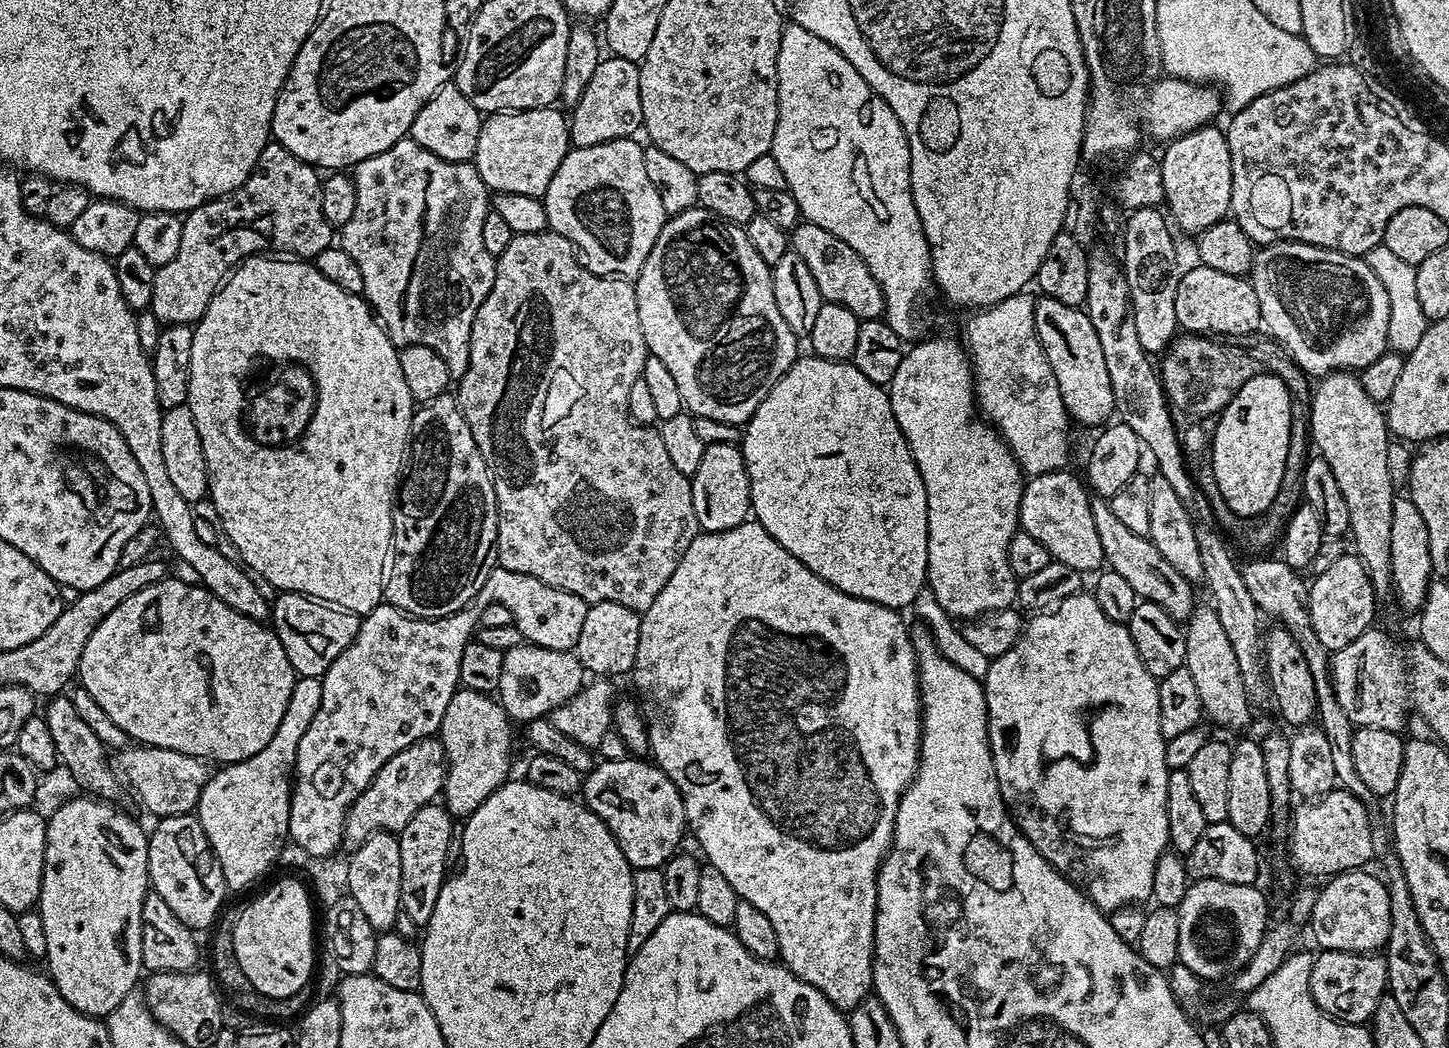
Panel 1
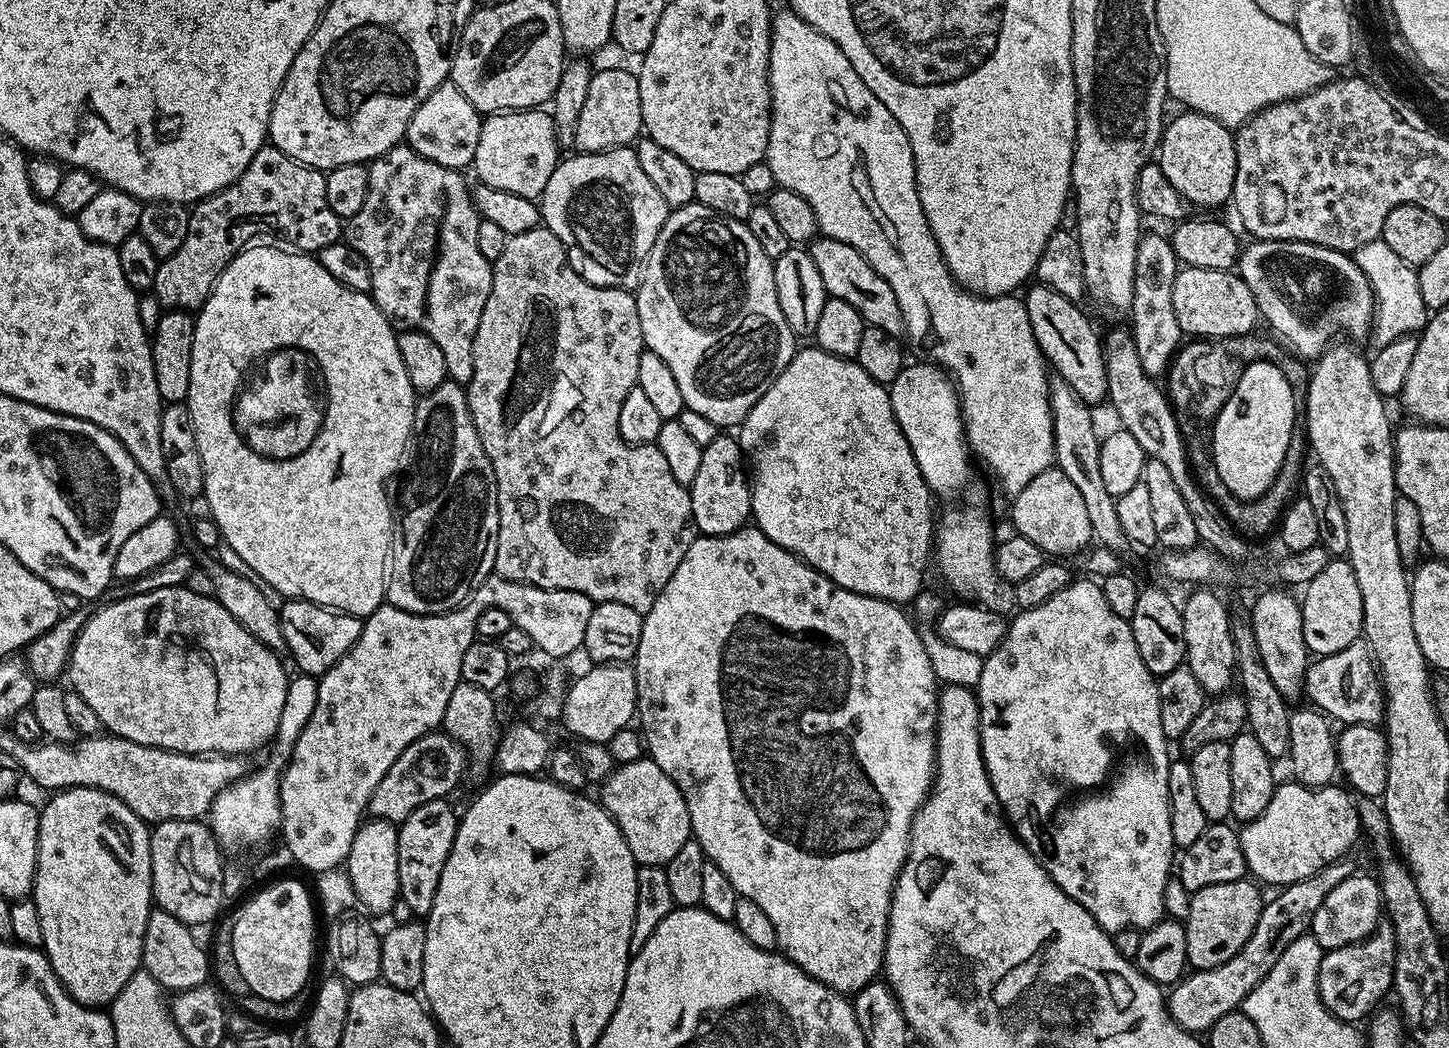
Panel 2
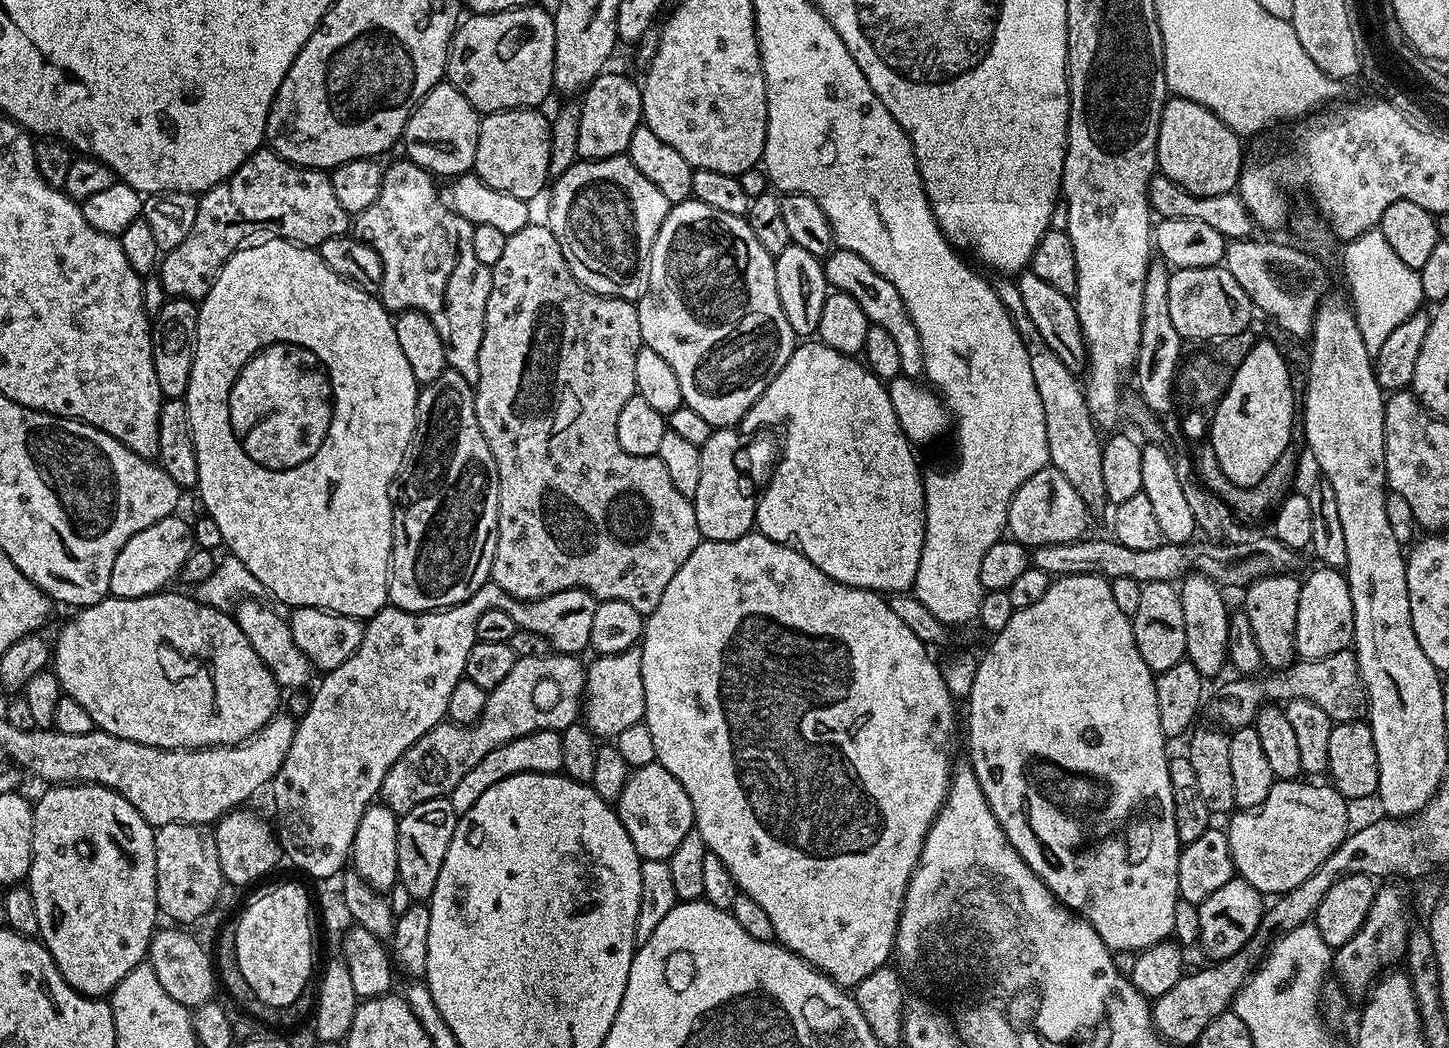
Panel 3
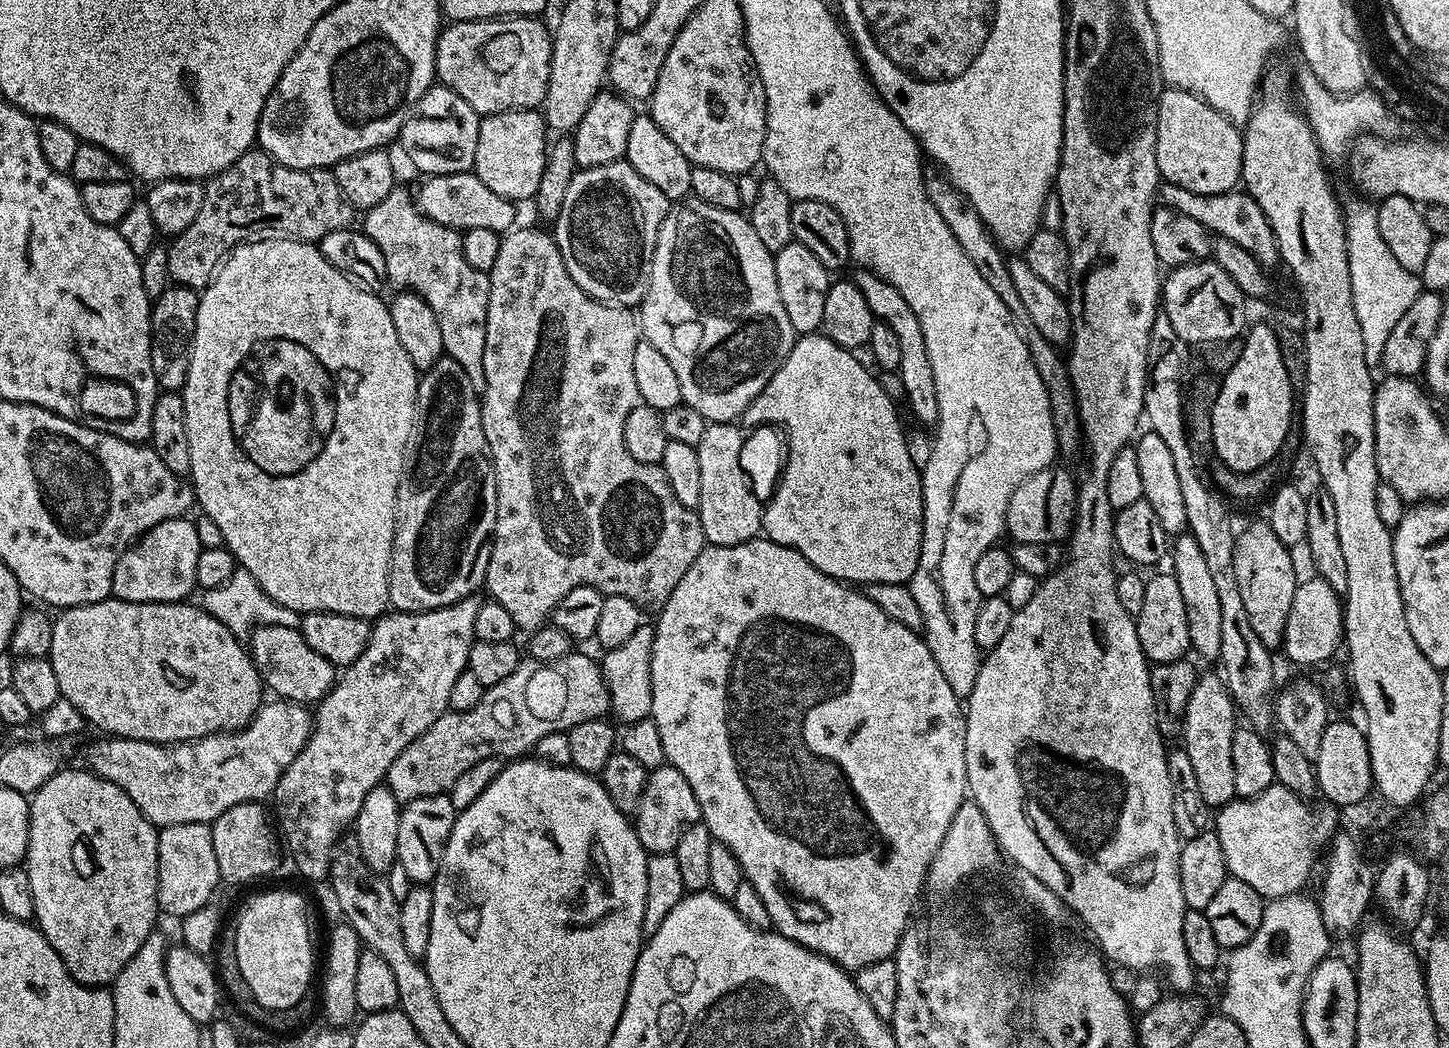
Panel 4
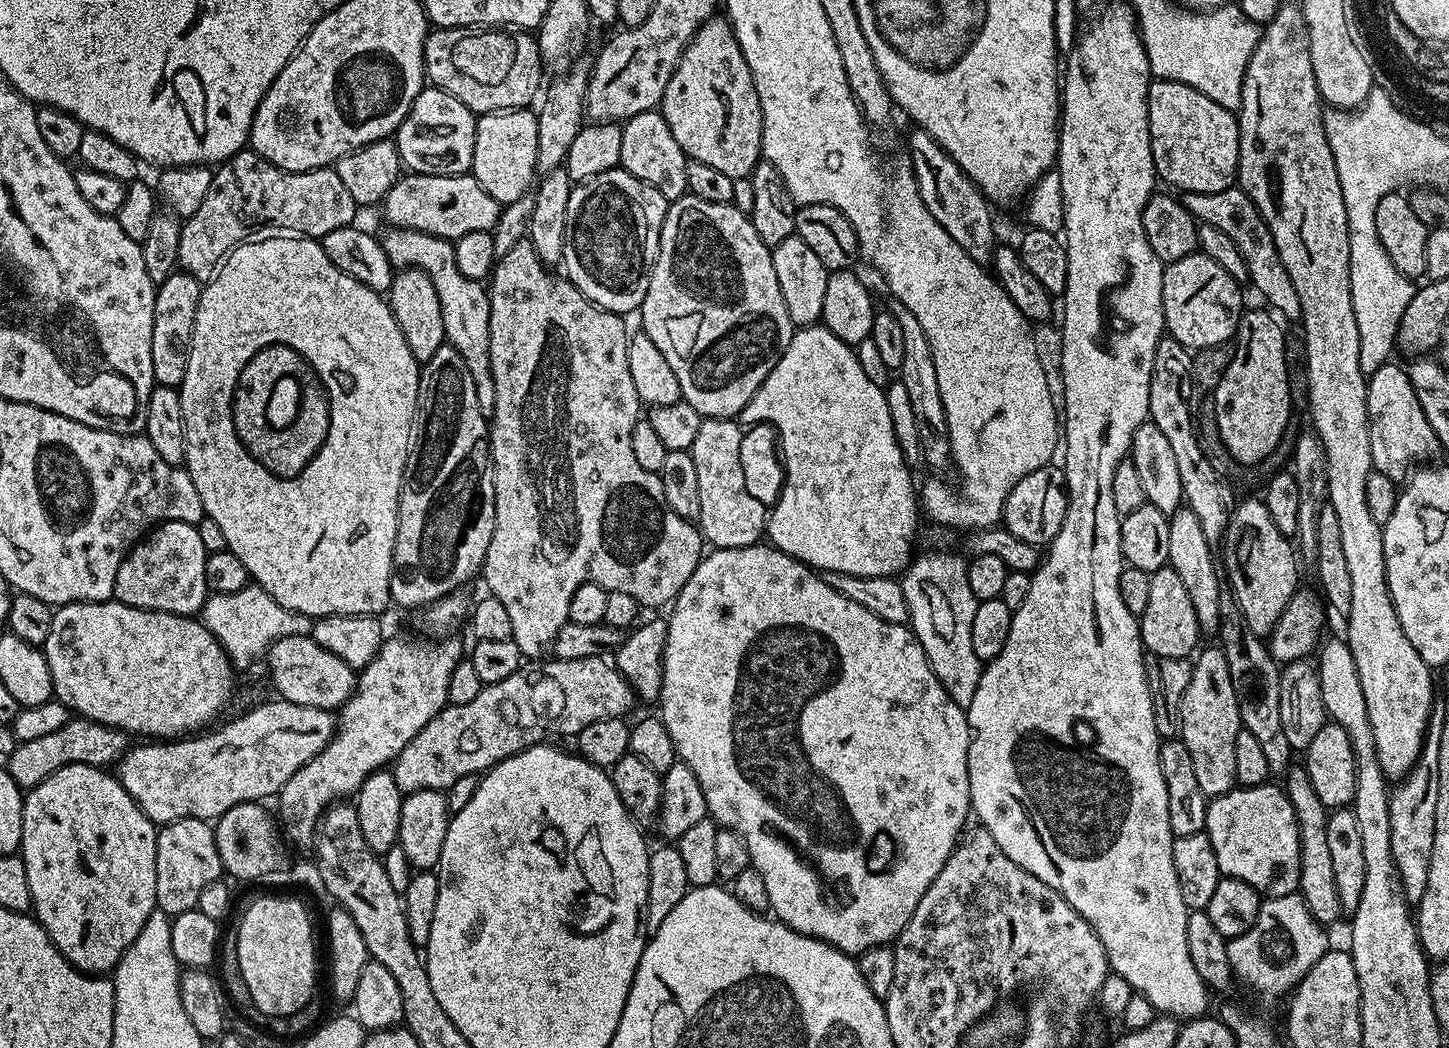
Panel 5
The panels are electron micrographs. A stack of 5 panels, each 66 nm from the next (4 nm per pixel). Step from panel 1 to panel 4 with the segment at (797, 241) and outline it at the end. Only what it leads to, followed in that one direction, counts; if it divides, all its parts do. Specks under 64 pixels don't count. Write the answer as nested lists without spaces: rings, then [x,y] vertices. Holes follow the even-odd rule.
[[[867,270],[857,271],[854,279],[858,290],[862,290],[866,302],[870,306],[872,315],[877,321],[883,322],[898,334],[898,343],[902,358],[900,362],[899,378],[904,387],[904,396],[908,404],[912,407],[912,412],[924,424],[935,425],[940,419],[938,414],[938,394],[934,394],[934,370],[930,366],[930,354],[926,354],[926,338],[922,334],[922,326],[918,326],[918,317],[914,315],[914,310],[910,310],[910,305],[906,303],[906,298],[890,286],[881,276]]]

